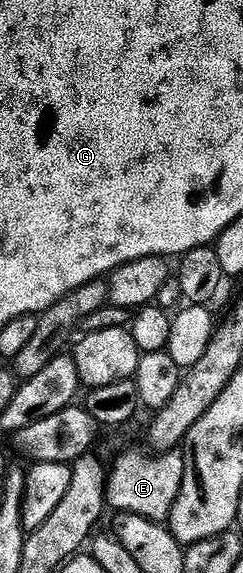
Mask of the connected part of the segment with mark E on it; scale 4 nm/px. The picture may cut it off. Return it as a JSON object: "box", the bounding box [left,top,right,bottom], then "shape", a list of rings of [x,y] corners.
{"box":[105,450,185,524],"shape":[[[180,450],[149,455],[144,455],[141,451],[125,451],[113,465],[111,463],[108,483],[105,486],[105,501],[117,513],[138,515],[152,523],[164,524],[181,496],[185,456]]]}

